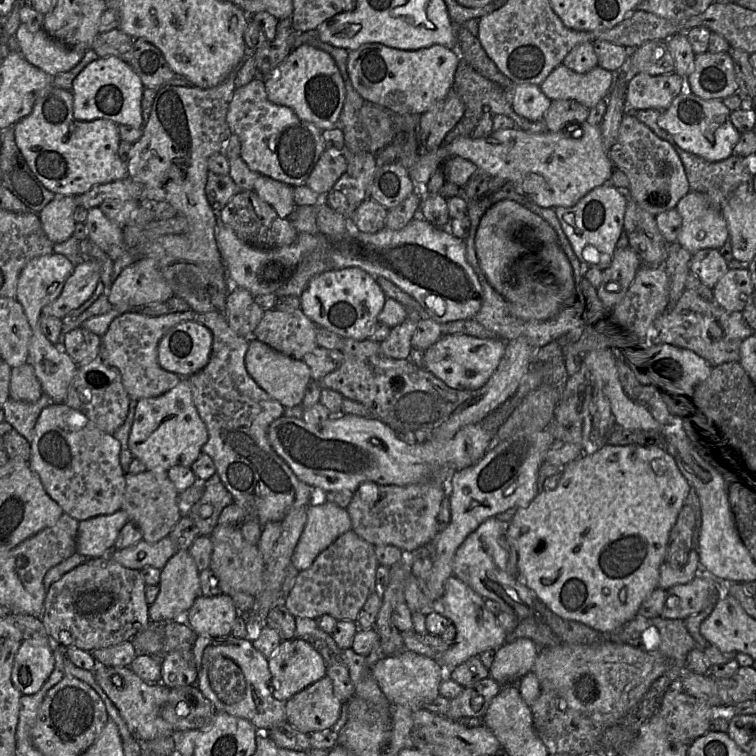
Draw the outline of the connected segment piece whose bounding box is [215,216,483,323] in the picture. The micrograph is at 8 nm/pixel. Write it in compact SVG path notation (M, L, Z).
M417 216L399 230L392 230L385 226L376 233L365 233L361 232L348 219L347 229L347 232L341 238L328 238L322 233L299 233L297 239L289 245L261 250L240 240L230 227L220 223L217 218L215 238L226 268L228 280L233 287L244 288L253 296L275 293L302 269L302 264L306 258L320 258L324 263L330 264L333 269L359 267L375 278L386 278L418 301L427 318L439 323L474 318L480 310L483 301L482 286L475 271L467 262L464 240L451 234L449 227L435 227L423 217Z

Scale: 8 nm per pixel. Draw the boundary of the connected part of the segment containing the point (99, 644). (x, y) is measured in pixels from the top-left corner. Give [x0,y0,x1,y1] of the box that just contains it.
[42,558,149,652]

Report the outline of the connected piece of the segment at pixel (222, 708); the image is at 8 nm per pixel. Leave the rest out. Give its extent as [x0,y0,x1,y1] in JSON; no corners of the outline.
[192,635,286,730]

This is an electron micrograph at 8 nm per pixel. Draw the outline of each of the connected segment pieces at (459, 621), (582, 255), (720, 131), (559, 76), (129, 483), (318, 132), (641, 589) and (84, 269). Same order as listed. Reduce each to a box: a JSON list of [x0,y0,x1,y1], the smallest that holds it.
[[435,575,507,671],[554,182,626,269],[658,89,741,162],[540,64,614,109],[121,470,182,543],[227,78,325,187],[506,445,690,632],[42,259,101,319]]

